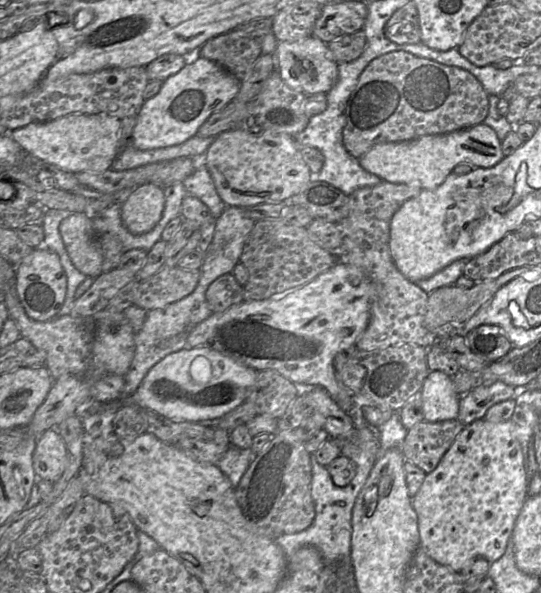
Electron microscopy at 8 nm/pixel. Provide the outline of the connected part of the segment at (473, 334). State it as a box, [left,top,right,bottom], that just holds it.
[465,325,513,363]

